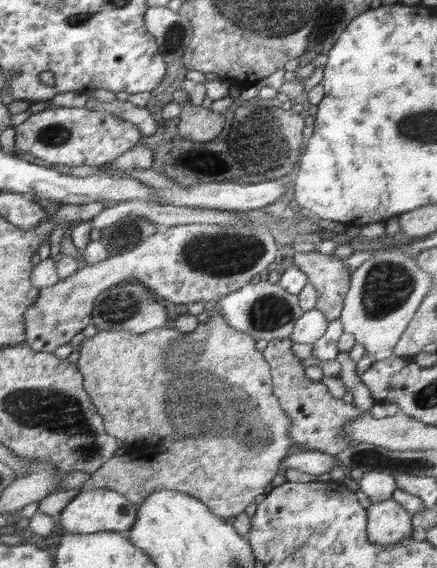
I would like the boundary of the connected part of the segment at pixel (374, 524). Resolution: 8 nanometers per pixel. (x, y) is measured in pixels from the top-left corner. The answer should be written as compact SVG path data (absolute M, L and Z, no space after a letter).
M392 498L371 502L367 510L367 534L370 541L394 547L412 537L411 513Z

